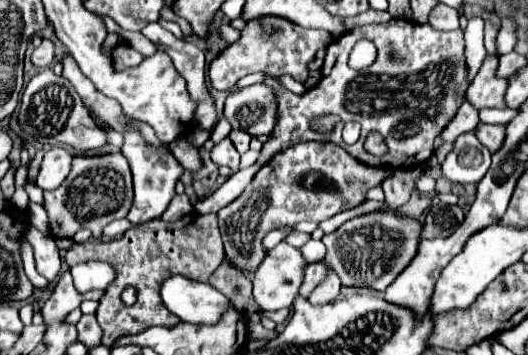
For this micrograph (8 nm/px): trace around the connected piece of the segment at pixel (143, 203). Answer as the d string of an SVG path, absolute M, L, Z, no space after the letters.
M126 131L124 133L122 155L130 161L132 175L134 175L134 203L132 203L132 209L130 209L126 219L132 225L138 225L138 223L144 223L144 221L160 217L166 211L166 207L170 205L172 197L176 195L174 185L180 179L180 173L184 171L182 165L174 159L172 153L156 151L154 147L146 145L138 131Z

